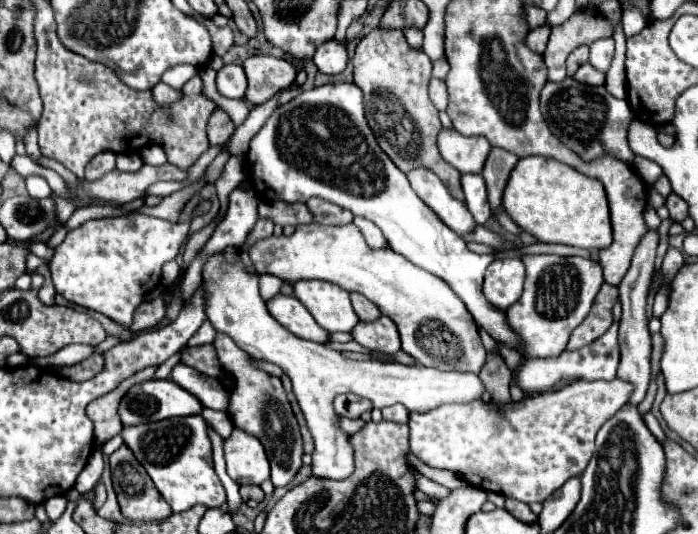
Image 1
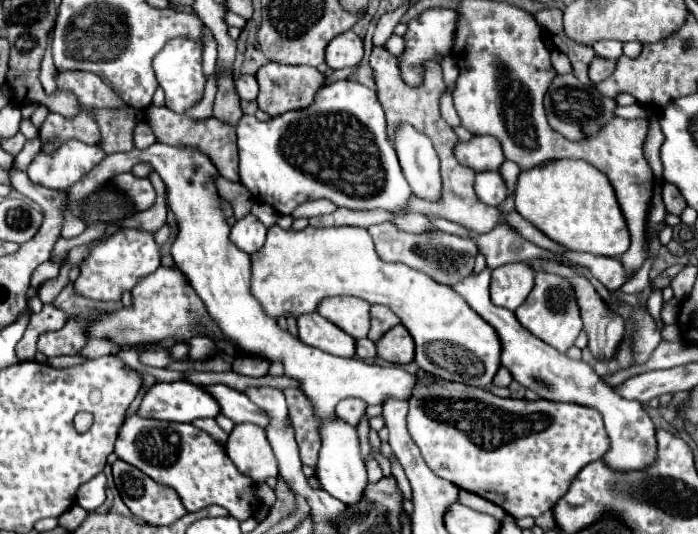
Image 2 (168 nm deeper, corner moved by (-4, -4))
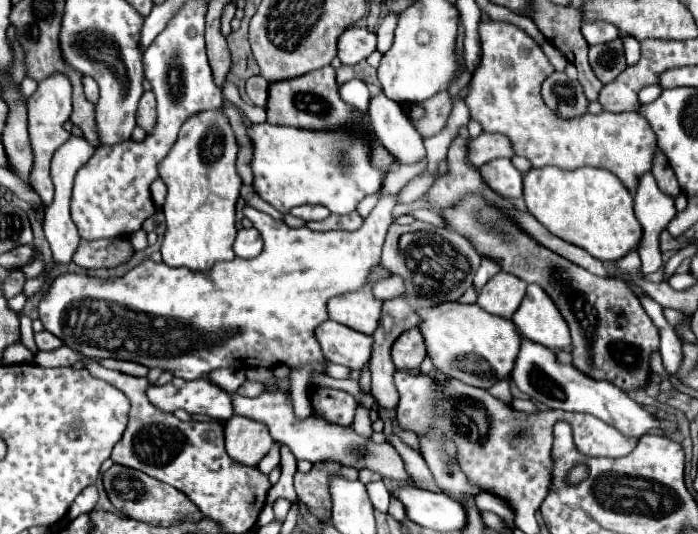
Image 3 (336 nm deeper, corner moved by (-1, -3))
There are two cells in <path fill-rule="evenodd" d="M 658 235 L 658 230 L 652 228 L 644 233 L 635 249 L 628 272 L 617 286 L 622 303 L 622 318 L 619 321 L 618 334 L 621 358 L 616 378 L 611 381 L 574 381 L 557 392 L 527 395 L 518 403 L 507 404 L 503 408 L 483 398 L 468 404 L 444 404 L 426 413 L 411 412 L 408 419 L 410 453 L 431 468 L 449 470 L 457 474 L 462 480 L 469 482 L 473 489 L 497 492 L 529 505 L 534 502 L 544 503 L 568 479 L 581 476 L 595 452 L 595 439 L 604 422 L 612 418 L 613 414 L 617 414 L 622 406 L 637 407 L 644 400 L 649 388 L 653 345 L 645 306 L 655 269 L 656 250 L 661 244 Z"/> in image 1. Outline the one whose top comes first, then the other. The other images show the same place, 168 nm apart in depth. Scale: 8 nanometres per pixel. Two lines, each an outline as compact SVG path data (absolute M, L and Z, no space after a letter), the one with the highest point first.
M649 228L640 239L638 247L636 247L633 254L630 268L624 279L620 282L619 299L622 303L622 318L619 321L619 334L618 341L620 345L621 358L618 367L618 378L624 379L628 383L632 383L631 397L628 397L626 405L637 407L643 400L649 388L652 367L651 367L651 354L653 350L651 333L648 329L646 321L645 306L647 305L646 299L649 295L649 284L651 282L655 264L654 259L657 257L657 248L661 242L658 240L658 230Z
M614 378L611 381L595 380L593 382L574 381L569 386L558 390L557 392L544 393L540 395L534 395L524 397L518 403L507 404L503 408L497 407L486 398L477 399L474 402L468 404L444 404L432 411L426 413L411 412L409 413L408 426L409 426L409 449L410 453L414 454L416 458L420 458L424 464L427 464L431 468L439 468L443 470L449 470L453 474L460 476L462 480L466 480L471 484L473 489L485 490L497 494L501 494L514 498L516 501L525 502L526 504L544 503L555 490L559 490L568 479L575 476L581 476L586 466L588 466L590 457L595 452L595 439L597 437L598 430L603 426L604 422L609 418L612 418L613 414L617 414L620 407L625 406L628 401L628 397L631 397L632 383L626 382L621 378Z

